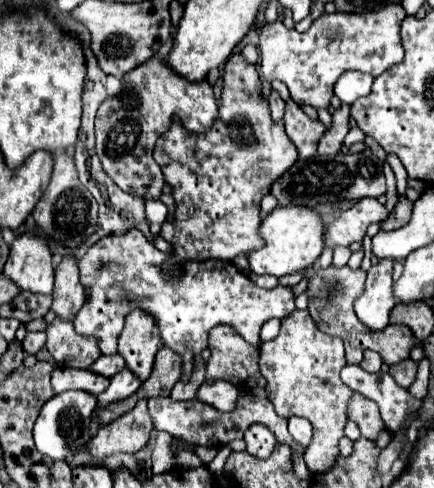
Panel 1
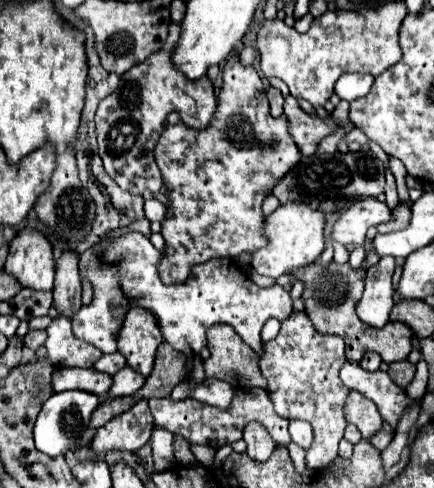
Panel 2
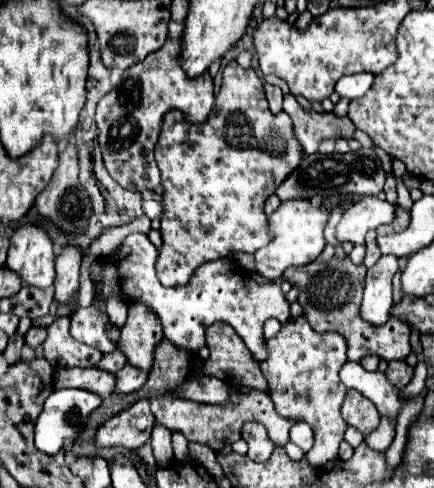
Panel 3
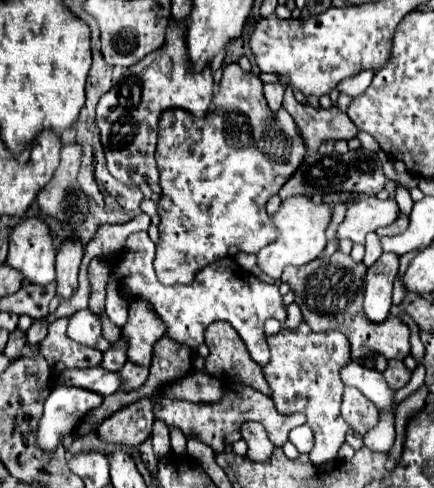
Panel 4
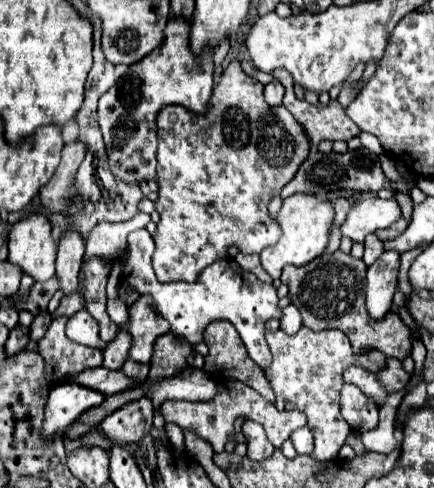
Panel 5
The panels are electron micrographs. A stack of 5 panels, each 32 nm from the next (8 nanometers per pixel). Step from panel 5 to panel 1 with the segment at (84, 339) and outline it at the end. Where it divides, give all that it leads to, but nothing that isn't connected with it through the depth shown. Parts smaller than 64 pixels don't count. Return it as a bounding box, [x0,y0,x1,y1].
[74,228,294,400]

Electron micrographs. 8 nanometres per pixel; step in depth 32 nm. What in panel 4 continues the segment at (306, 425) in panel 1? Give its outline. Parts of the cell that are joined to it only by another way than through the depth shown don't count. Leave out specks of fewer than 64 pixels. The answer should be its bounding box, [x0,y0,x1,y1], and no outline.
[290,424,314,452]

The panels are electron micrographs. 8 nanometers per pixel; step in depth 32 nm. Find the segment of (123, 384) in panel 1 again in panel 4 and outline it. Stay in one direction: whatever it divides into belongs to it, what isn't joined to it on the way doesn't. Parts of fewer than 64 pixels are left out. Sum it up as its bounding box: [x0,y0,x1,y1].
[120,362,148,392]

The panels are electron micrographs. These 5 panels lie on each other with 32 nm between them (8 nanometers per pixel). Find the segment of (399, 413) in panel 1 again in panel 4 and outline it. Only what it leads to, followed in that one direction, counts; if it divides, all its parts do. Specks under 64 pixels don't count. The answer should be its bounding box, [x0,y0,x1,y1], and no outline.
[342,364,396,410]

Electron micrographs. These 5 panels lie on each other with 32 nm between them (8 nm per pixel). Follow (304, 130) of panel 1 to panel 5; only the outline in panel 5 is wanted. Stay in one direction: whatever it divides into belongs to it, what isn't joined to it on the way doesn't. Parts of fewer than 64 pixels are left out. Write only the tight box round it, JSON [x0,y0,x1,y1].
[270,68,362,146]

